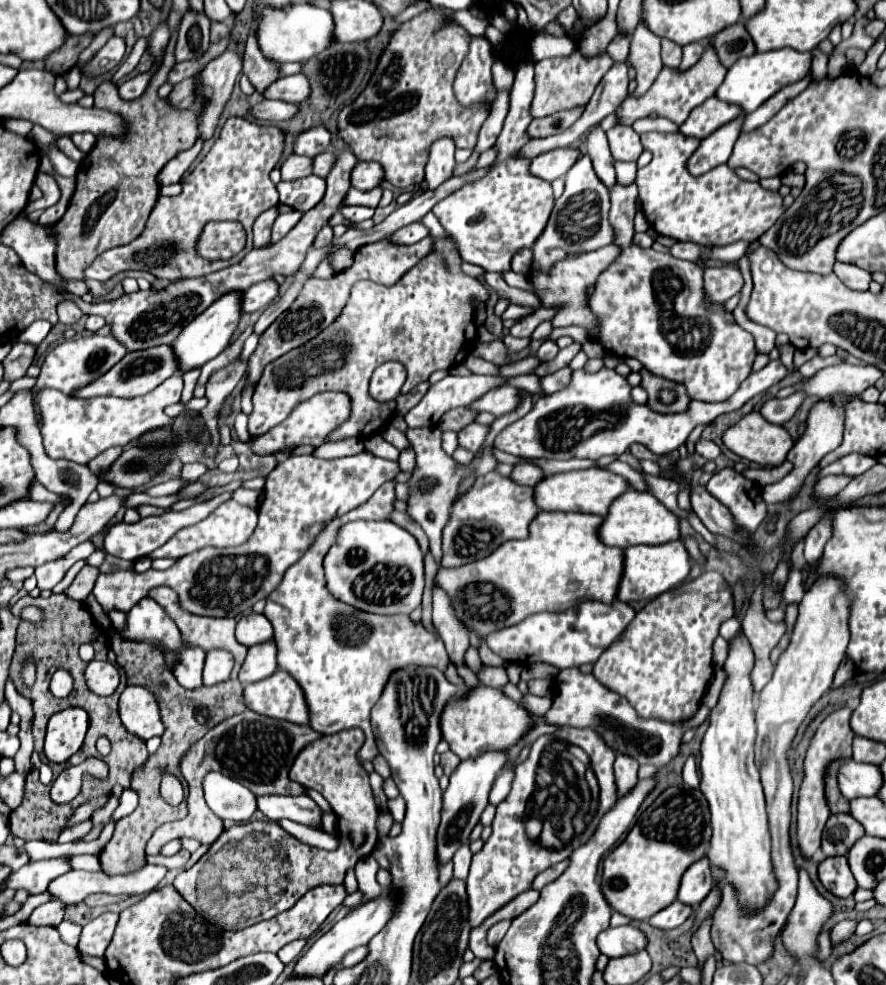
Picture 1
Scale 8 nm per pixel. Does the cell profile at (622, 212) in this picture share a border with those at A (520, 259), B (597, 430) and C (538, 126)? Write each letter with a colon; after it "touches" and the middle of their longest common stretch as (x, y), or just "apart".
A: apart
B: touches (723, 399)
C: apart

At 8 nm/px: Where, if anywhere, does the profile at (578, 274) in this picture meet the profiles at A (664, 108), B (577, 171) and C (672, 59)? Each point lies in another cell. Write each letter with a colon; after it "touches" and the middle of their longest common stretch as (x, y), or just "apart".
A: apart
B: touches (571, 257)
C: apart

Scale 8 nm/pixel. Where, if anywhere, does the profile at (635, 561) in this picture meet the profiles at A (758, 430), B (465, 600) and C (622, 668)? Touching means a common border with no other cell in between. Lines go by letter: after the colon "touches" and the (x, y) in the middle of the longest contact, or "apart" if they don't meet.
A: apart
B: touches (622, 574)
C: touches (671, 588)

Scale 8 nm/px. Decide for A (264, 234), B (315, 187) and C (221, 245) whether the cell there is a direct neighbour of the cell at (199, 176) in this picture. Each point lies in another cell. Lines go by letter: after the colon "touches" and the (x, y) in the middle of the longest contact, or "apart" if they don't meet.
A: touches (256, 218)
B: touches (277, 192)
C: touches (229, 257)

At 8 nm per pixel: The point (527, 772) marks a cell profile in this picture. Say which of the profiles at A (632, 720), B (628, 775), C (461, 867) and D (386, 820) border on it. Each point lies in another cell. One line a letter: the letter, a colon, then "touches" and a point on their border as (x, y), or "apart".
A: touches (594, 731)
B: touches (614, 776)
C: touches (469, 867)
D: apart

